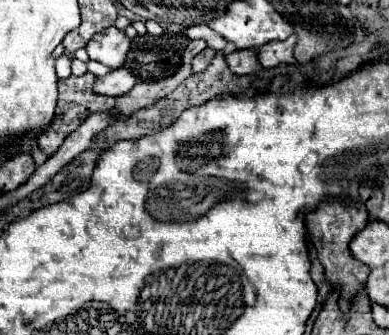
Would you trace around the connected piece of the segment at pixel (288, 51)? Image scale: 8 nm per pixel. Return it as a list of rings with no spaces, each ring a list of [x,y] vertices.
[[[297,34],[289,36],[283,42],[269,42],[259,48],[259,62],[265,68],[275,68],[279,64],[295,64],[293,48],[297,44]]]

